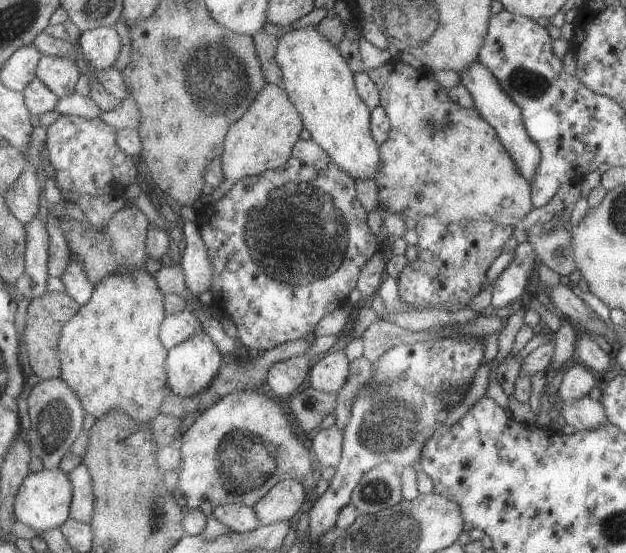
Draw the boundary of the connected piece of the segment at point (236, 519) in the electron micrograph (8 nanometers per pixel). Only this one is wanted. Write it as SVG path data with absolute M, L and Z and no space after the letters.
M218 504L213 507L215 519L237 532L251 532L260 527L259 517L253 506Z

